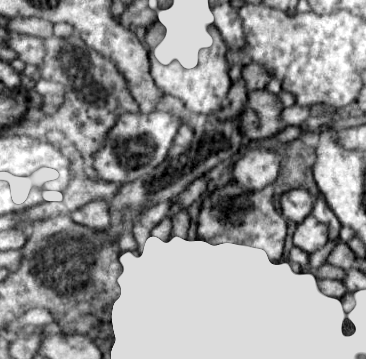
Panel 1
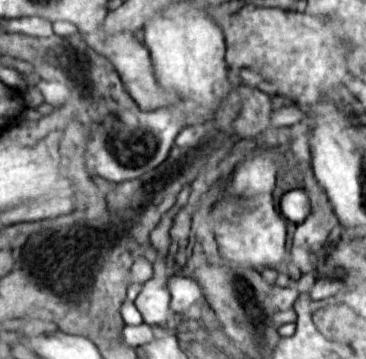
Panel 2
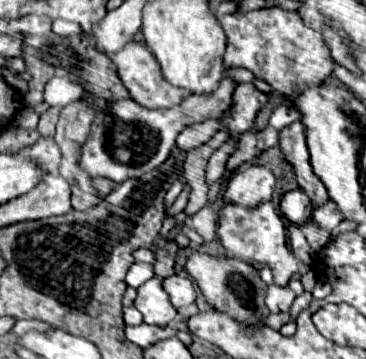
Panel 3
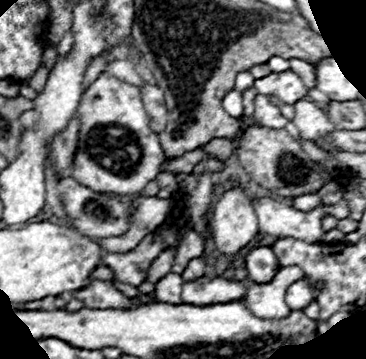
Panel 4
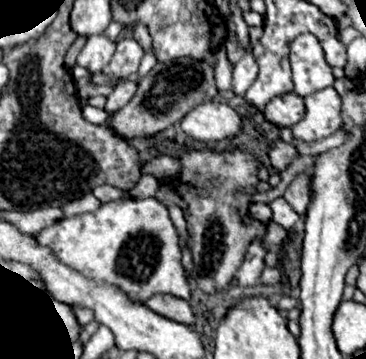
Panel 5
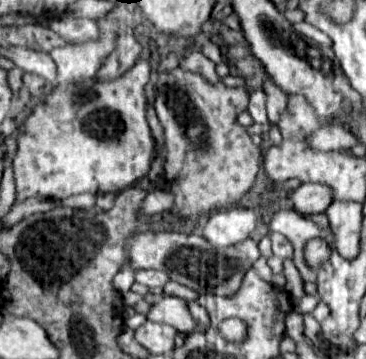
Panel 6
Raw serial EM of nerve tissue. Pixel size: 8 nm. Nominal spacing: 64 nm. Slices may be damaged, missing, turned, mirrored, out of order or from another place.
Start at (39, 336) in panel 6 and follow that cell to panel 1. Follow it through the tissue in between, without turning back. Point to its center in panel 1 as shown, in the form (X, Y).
(74, 353)

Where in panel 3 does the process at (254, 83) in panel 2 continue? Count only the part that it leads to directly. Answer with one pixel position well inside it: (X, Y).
(241, 76)

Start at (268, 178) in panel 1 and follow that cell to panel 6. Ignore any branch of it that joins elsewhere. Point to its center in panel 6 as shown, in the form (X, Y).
(229, 225)

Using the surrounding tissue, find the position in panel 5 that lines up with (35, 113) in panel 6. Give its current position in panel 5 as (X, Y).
(78, 302)

